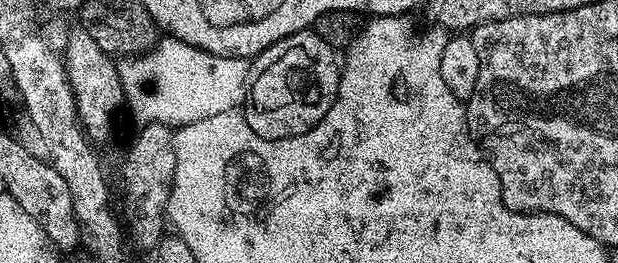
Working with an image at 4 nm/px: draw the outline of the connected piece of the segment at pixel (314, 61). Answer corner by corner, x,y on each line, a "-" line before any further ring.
307,30
292,34
253,57
249,65
248,107
245,109
248,126
252,126
260,138
269,140
299,136
315,128
338,99
340,60
334,56
337,56
335,49
330,48
324,38
320,38
313,30

